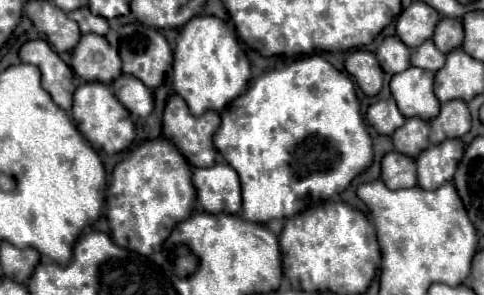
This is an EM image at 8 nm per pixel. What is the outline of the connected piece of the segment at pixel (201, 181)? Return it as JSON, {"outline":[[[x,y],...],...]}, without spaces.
{"outline":[[[215,164],[211,168],[195,168],[193,170],[193,184],[197,188],[197,202],[207,212],[241,212],[241,182],[237,172],[227,164]]]}

